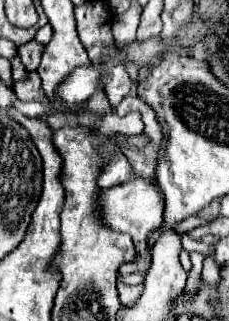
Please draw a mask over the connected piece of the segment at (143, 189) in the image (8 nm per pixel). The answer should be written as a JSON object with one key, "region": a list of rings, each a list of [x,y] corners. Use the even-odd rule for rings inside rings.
{"region":[[[135,92],[127,94],[127,98],[123,98],[123,102],[115,108],[115,112],[119,116],[125,116],[125,114],[129,114],[133,110],[139,110],[141,116],[143,116],[143,124],[145,124],[143,132],[149,136],[149,144],[145,148],[139,148],[139,150],[123,148],[123,154],[127,156],[131,166],[135,166],[135,174],[139,174],[139,178],[131,178],[131,182],[117,184],[113,188],[101,190],[101,198],[99,198],[101,216],[103,216],[105,226],[109,226],[109,228],[113,228],[117,232],[127,232],[133,238],[133,244],[135,244],[135,248],[139,252],[139,258],[135,262],[123,264],[123,268],[119,270],[121,276],[135,274],[135,272],[145,274],[149,270],[149,266],[151,266],[149,234],[161,228],[163,208],[165,208],[163,192],[159,190],[159,184],[157,184],[157,178],[155,178],[155,162],[159,160],[159,146],[163,142],[163,130],[159,130],[159,124],[155,122],[155,110],[151,110],[151,106],[147,106],[147,102],[143,102],[143,98],[135,98]]]}

